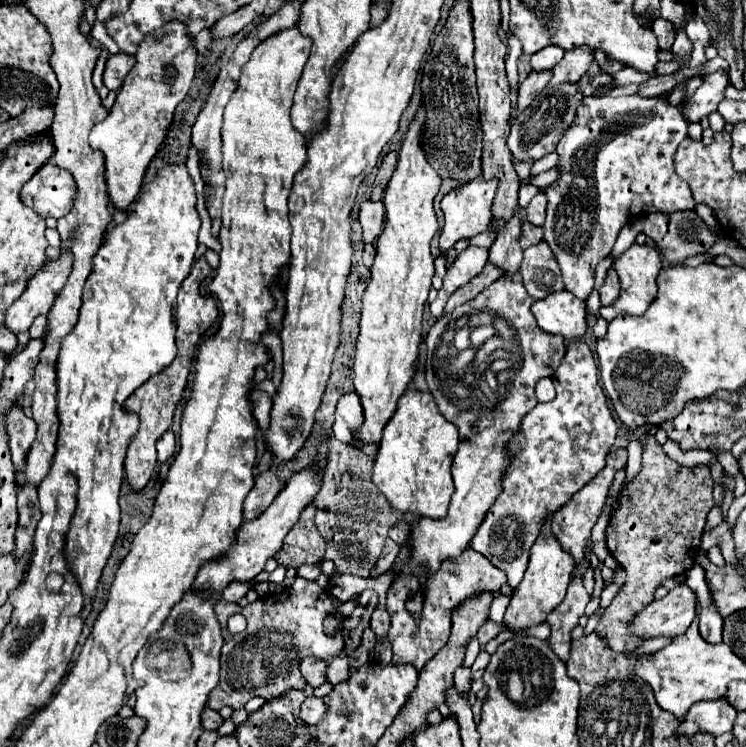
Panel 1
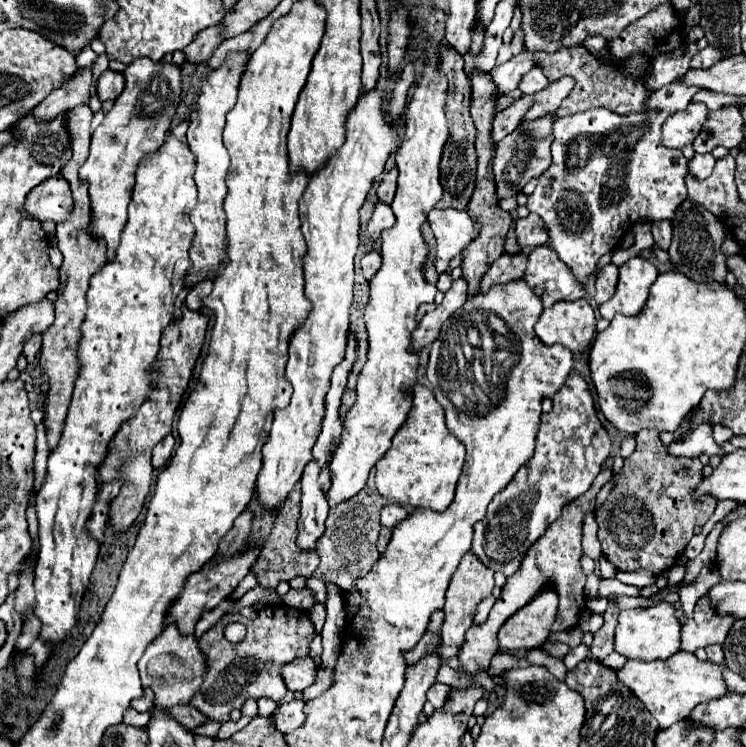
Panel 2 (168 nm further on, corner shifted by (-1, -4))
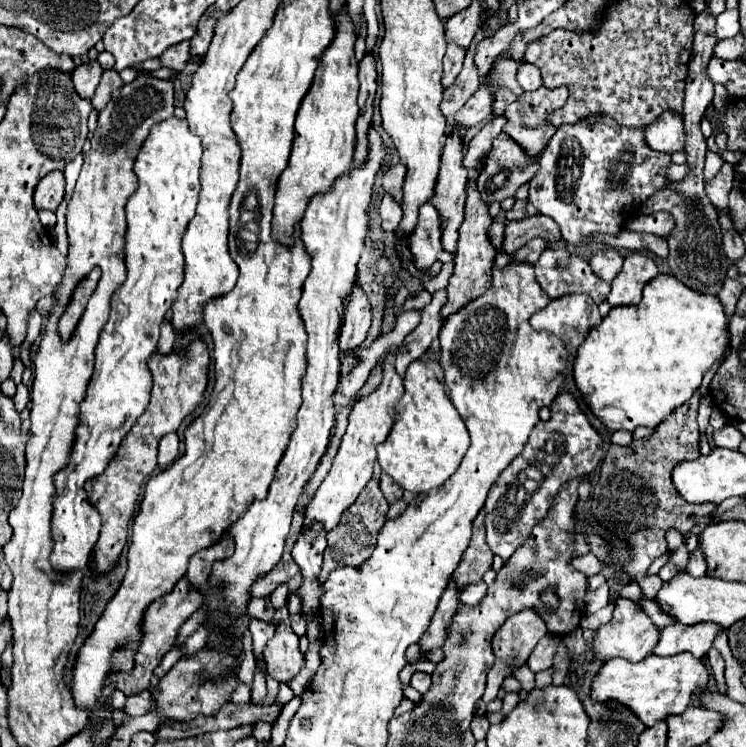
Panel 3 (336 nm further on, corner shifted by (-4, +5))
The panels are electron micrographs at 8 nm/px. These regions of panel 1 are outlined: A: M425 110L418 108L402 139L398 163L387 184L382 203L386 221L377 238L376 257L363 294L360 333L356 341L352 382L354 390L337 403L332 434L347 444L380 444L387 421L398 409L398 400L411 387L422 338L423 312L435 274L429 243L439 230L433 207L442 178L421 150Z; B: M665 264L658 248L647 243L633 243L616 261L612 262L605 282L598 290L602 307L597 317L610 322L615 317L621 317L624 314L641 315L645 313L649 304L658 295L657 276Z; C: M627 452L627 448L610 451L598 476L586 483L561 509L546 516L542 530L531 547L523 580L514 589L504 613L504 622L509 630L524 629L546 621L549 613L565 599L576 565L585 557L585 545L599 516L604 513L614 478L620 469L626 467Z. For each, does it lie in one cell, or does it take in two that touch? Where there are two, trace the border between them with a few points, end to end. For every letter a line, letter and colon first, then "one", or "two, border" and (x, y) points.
A: two, border (353, 390), (358, 394), (363, 412), (362, 424), (354, 433), (357, 440)
B: two, border (610, 267), (616, 272), (620, 290), (617, 298), (612, 303), (602, 306)
C: two, border (555, 512), (551, 531), (576, 564)

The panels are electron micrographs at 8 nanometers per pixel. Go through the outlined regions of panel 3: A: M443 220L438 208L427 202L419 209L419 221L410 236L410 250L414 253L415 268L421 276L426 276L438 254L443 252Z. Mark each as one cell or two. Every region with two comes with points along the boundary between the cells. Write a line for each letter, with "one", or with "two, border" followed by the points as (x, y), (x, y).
A: one

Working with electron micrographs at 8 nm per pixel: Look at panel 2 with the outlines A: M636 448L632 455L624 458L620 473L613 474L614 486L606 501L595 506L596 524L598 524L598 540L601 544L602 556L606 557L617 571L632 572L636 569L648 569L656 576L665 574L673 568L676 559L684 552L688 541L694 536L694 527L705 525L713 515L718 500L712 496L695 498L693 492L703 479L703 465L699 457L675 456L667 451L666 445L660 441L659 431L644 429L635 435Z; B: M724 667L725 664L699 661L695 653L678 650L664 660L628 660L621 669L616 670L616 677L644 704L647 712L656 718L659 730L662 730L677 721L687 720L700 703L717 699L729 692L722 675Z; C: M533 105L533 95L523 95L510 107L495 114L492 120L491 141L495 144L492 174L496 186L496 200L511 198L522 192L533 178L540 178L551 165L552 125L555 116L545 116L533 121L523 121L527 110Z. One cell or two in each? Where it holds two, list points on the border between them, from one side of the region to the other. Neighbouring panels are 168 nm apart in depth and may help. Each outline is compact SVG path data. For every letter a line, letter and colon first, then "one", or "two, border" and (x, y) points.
A: one
B: one
C: two, border (523, 121), (514, 130), (494, 143)

